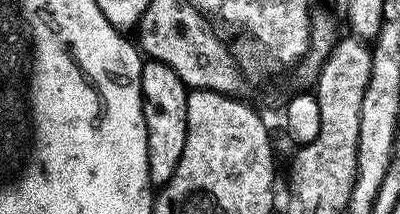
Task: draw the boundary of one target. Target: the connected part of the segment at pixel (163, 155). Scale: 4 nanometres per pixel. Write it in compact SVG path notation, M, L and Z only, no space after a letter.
M148 60L142 70L140 89L144 99L144 117L146 118L146 146L148 147L148 178L153 185L163 186L174 174L182 158L188 133L188 85L166 66L157 60Z

